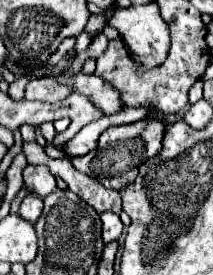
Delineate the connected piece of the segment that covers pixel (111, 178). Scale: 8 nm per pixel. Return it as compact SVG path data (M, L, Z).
M144 118L134 124L110 126L106 132L102 132L96 152L90 152L74 160L74 166L90 176L96 176L96 180L100 180L100 184L104 184L106 188L120 190L124 188L124 184L130 184L132 180L136 180L136 172L142 160L156 156L156 152L162 148L164 128L166 128L166 122L162 118Z

